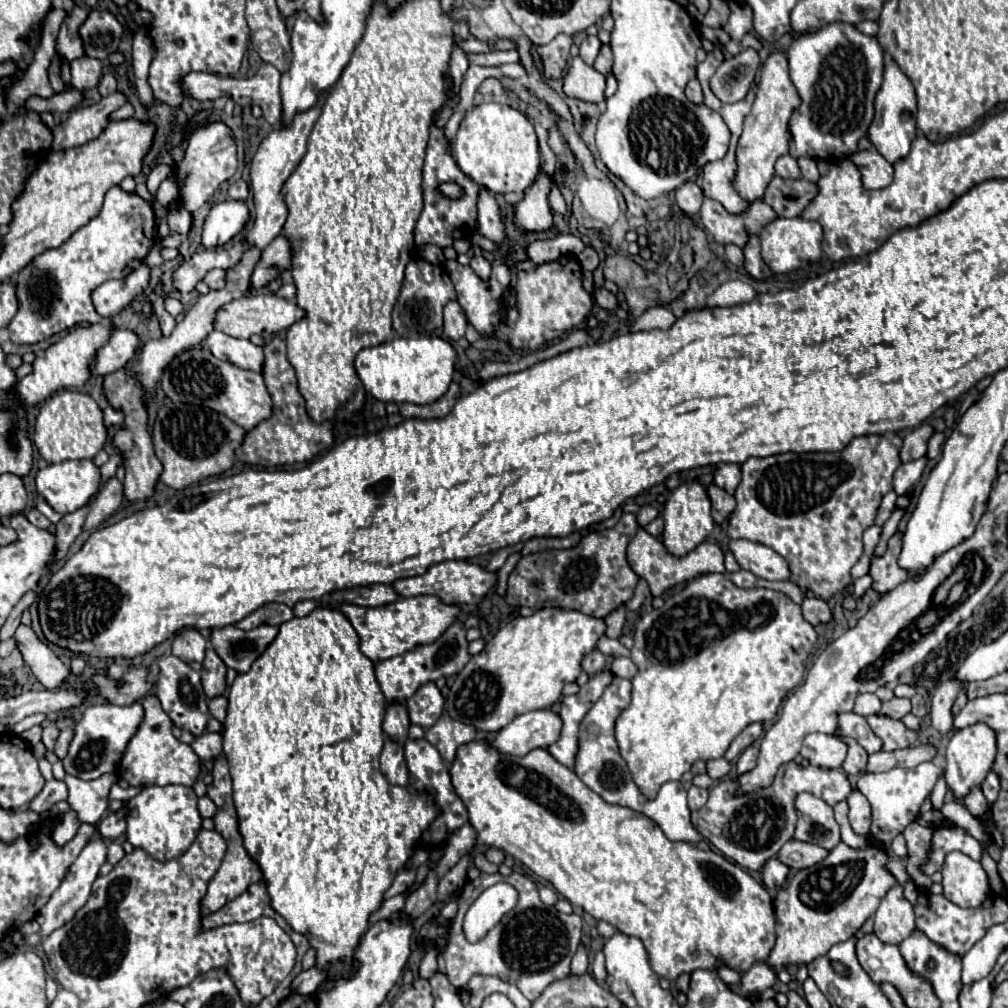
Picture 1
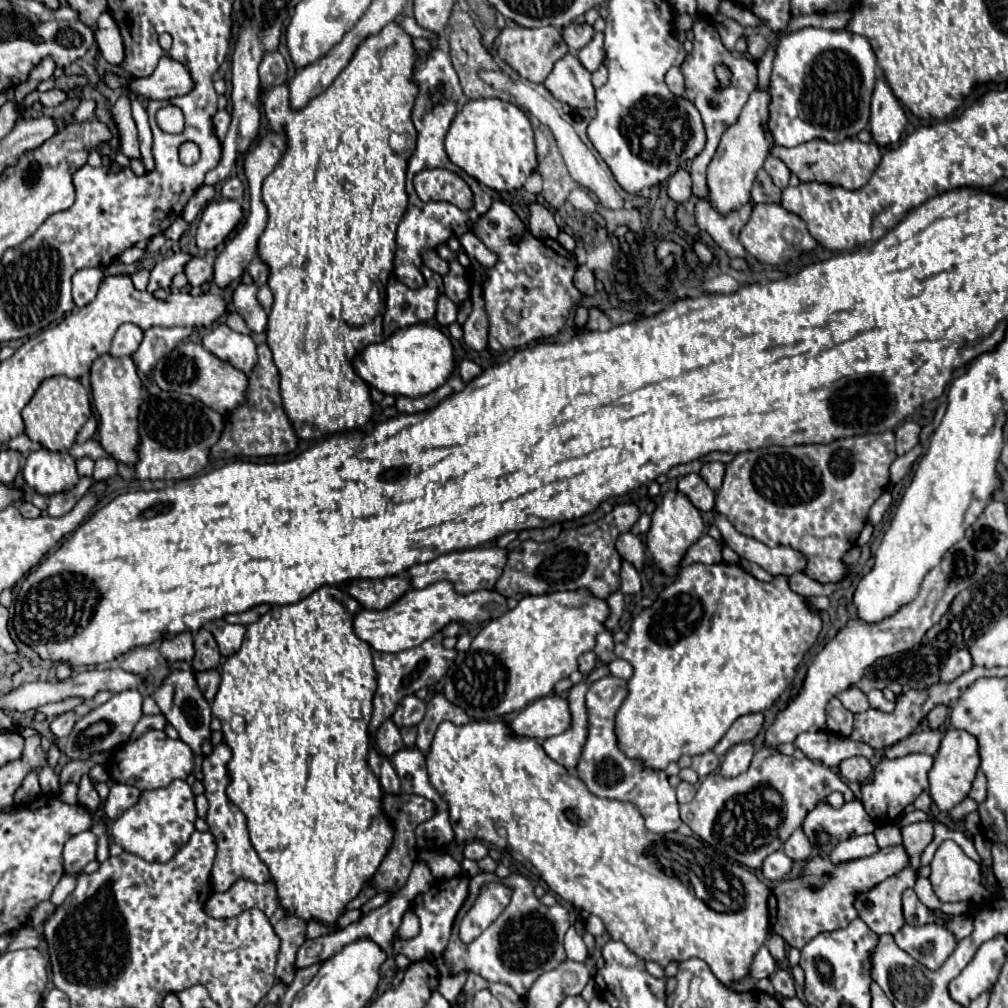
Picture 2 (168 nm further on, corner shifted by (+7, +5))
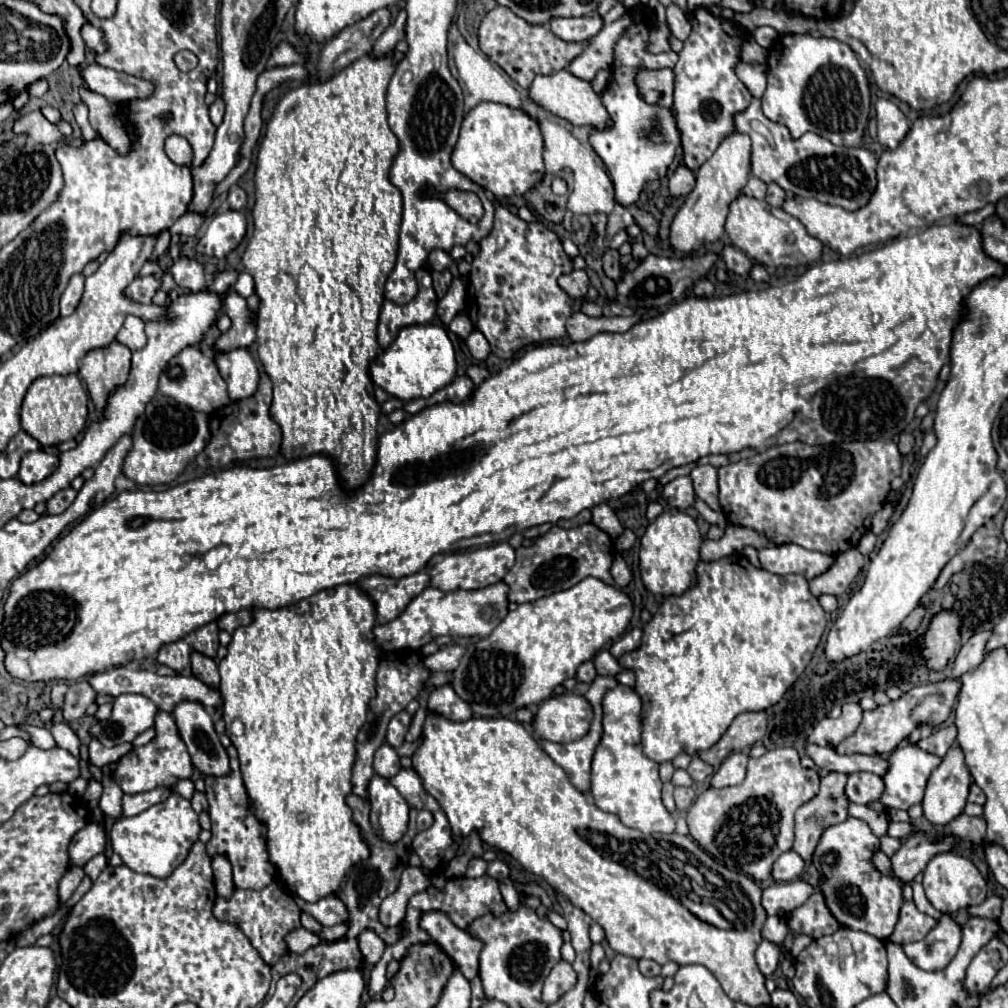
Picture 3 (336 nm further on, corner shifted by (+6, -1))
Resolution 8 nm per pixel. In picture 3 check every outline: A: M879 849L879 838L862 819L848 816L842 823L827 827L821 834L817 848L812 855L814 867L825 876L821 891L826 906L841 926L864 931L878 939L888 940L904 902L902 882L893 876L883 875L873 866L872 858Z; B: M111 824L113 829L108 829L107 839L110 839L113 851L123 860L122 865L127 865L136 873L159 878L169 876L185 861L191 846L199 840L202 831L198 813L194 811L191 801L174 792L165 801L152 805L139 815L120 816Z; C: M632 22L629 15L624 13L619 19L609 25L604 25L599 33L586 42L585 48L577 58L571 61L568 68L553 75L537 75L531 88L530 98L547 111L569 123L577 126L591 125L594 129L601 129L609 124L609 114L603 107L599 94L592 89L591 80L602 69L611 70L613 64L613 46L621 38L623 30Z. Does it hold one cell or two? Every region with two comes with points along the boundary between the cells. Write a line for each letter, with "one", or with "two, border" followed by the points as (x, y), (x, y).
A: one
B: one
C: two, border (568, 68), (572, 74), (590, 82)

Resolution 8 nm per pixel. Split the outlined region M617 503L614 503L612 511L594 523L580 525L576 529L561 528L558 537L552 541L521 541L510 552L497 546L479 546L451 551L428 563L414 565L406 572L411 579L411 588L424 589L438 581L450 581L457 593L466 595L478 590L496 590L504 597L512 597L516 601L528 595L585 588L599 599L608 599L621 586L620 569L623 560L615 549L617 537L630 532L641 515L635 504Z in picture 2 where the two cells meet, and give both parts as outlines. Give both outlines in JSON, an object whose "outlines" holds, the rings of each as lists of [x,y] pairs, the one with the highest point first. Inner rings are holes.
{"outlines":[[[[614,503],[612,511],[594,523],[580,525],[576,529],[561,528],[558,537],[552,541],[521,541],[516,549],[509,552],[507,564],[495,583],[495,590],[516,601],[528,595],[575,591],[580,588],[587,589],[599,599],[608,599],[621,586],[620,569],[623,560],[615,549],[617,537],[630,532],[641,515],[635,504],[617,503]]],[[[497,546],[451,551],[428,563],[412,566],[406,574],[411,579],[411,588],[415,589],[424,589],[438,581],[450,581],[456,592],[464,595],[478,590],[495,590],[495,583],[507,564],[508,554],[505,548]]]]}

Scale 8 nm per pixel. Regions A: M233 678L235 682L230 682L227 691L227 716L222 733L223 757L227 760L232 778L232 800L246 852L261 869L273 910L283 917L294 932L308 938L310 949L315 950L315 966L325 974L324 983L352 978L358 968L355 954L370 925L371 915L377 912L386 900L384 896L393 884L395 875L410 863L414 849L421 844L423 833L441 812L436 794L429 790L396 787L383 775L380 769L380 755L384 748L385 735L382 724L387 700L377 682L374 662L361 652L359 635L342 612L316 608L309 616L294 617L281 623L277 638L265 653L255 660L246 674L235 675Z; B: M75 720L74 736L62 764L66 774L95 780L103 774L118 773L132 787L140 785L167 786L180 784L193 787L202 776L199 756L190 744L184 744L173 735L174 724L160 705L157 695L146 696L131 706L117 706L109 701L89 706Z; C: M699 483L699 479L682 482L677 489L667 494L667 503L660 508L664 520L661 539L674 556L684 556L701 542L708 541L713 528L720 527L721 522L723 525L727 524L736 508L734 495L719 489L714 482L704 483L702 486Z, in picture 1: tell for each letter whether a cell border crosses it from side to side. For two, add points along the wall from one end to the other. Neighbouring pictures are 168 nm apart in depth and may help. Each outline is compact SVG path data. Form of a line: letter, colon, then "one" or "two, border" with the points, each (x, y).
A: one
B: two, border (140, 702), (143, 708), (142, 719), (123, 750), (117, 771)
C: two, border (707, 484), (706, 492), (710, 500), (711, 516), (717, 526)

